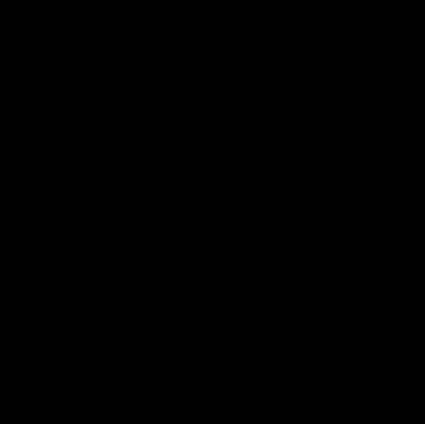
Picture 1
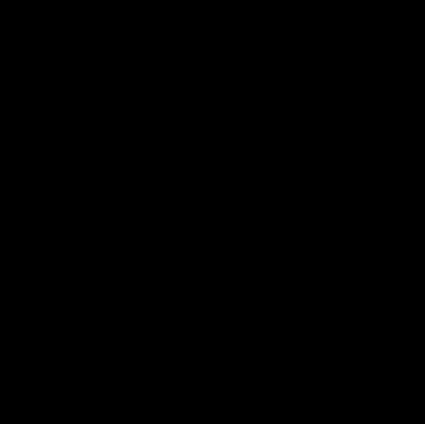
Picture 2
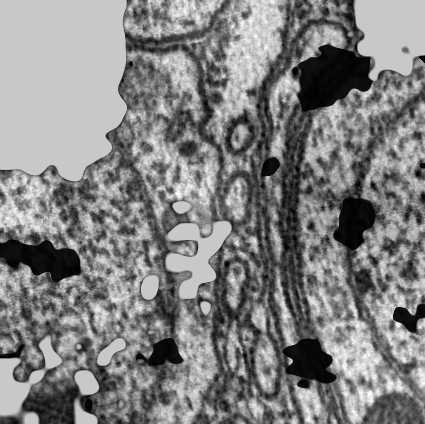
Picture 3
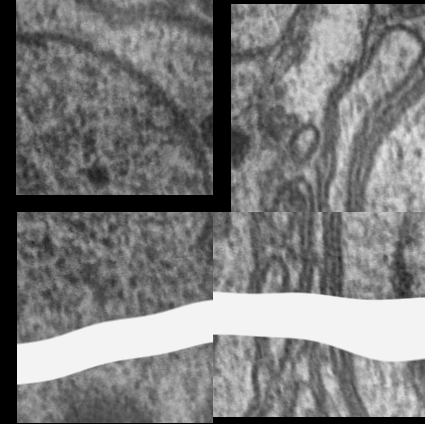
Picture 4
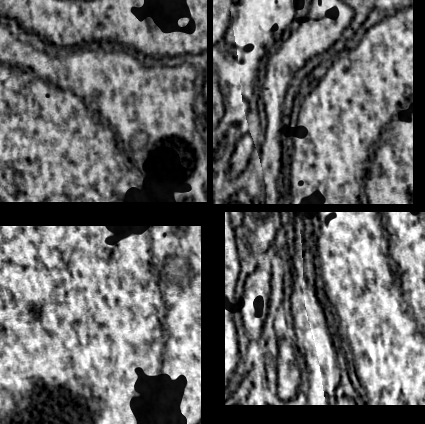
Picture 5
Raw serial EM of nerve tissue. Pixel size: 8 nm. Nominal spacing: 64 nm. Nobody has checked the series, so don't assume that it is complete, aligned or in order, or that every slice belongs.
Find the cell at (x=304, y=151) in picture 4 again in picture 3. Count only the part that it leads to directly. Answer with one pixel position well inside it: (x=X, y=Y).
(x=240, y=136)

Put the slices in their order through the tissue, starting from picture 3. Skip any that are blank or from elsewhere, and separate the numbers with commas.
3, 4, 5

